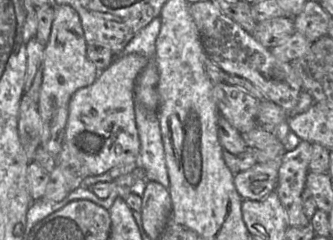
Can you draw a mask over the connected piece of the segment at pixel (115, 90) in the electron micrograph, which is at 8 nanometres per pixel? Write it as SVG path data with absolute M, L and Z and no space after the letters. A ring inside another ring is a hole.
M137 53L116 56L114 62L99 73L93 84L72 95L65 127L65 146L85 166L89 175L103 175L114 167L136 163L140 152L140 139L135 119L135 85L137 77L150 60L151 58Z

